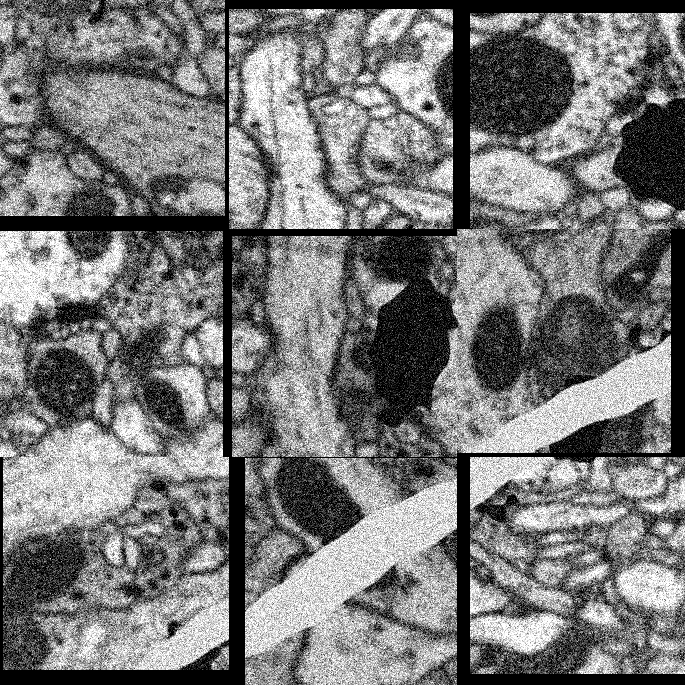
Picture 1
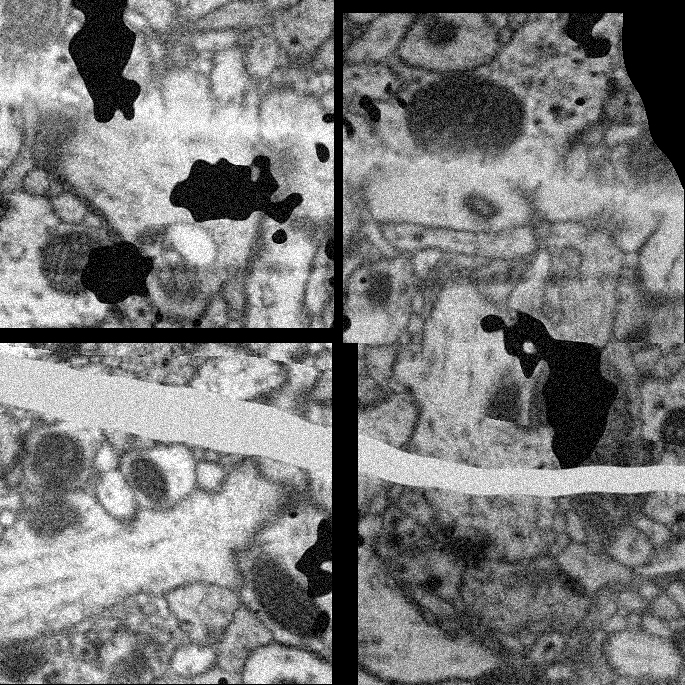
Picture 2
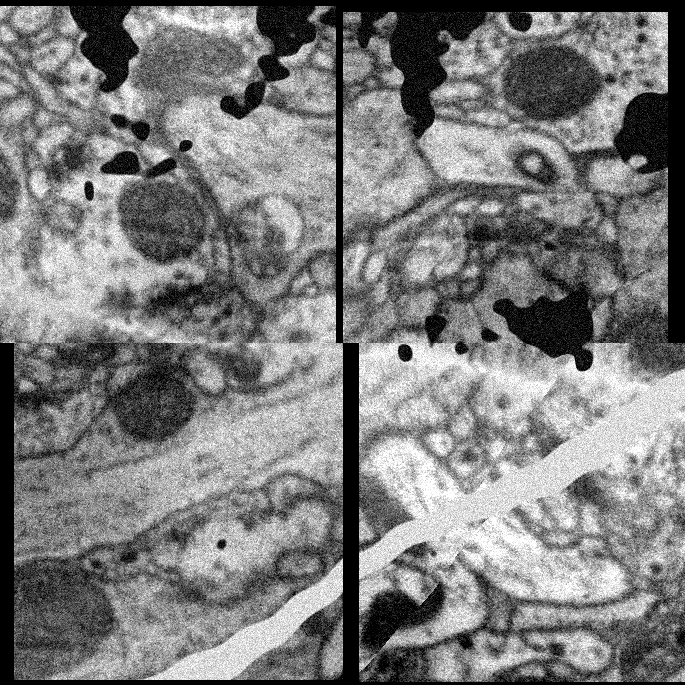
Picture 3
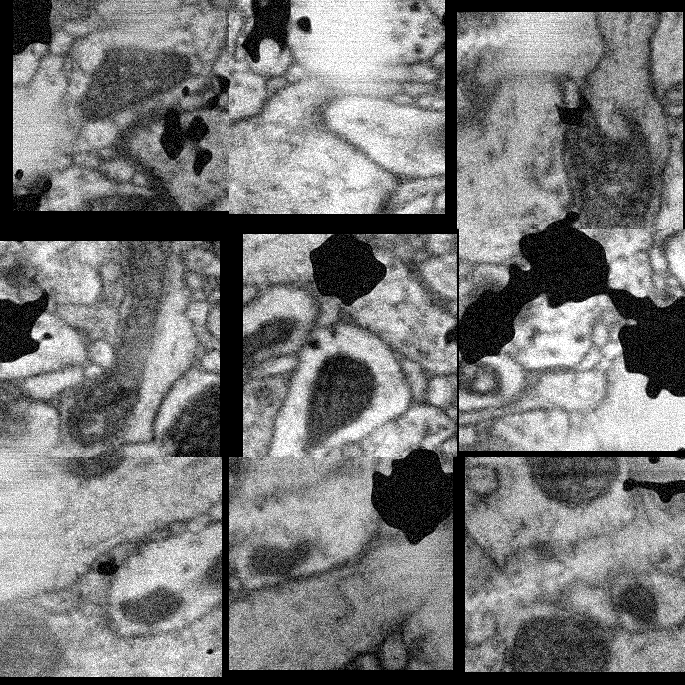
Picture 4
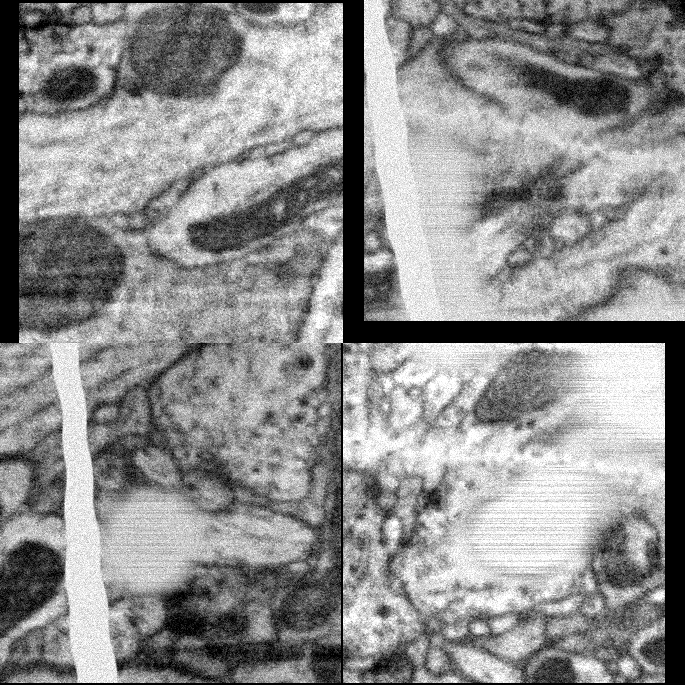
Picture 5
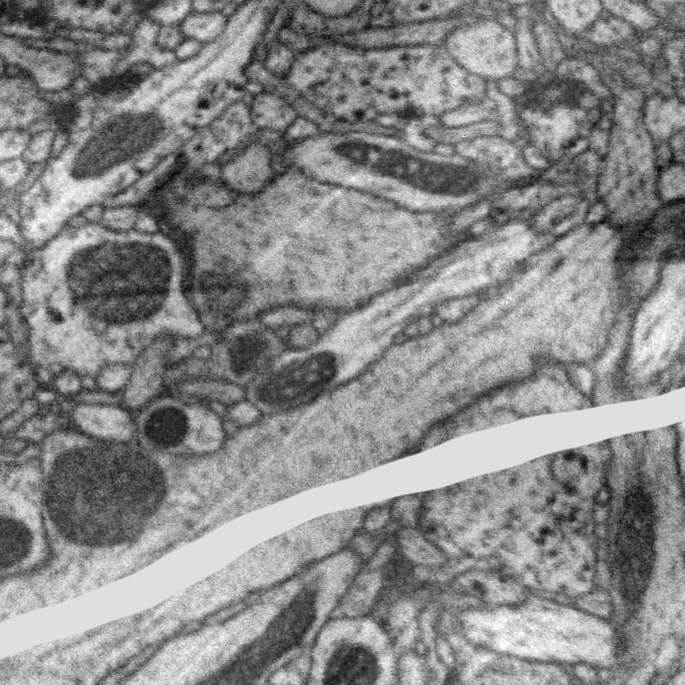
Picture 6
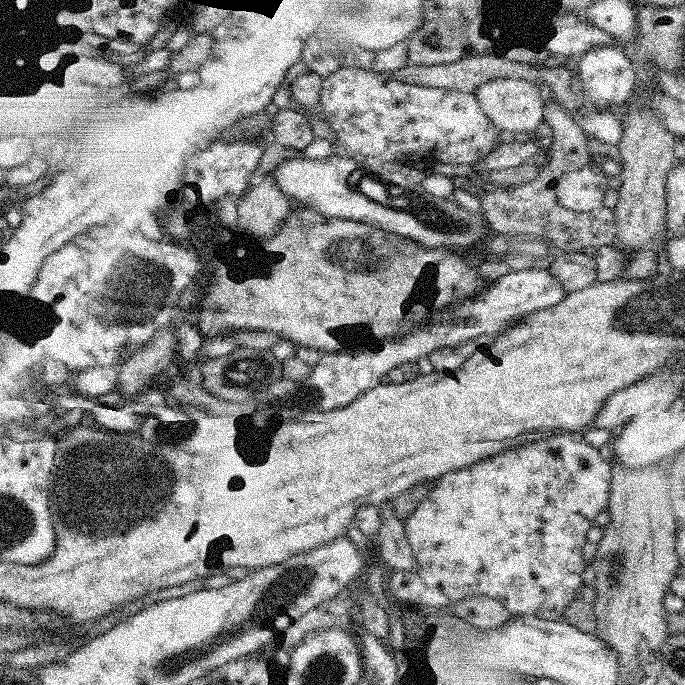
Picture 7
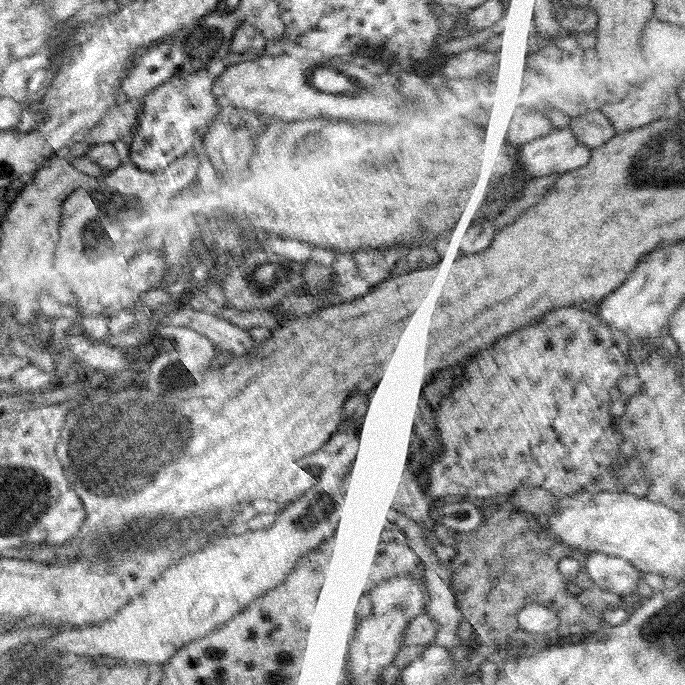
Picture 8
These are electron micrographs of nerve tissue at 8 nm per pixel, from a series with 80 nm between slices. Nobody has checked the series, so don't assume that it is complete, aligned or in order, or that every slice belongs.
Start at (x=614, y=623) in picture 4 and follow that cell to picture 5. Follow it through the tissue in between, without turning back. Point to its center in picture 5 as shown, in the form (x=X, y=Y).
(x=474, y=664)

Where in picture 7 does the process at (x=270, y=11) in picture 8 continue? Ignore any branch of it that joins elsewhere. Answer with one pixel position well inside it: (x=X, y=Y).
(x=306, y=92)

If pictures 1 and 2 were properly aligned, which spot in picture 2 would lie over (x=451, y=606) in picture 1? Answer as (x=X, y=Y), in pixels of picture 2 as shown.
(x=415, y=656)

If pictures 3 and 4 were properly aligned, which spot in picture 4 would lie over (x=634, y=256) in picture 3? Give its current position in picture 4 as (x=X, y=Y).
(x=608, y=19)

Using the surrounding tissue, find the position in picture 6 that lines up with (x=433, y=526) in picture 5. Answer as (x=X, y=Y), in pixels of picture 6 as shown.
(x=34, y=286)

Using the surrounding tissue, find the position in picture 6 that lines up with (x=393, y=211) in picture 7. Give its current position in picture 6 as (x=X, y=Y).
(x=381, y=171)

